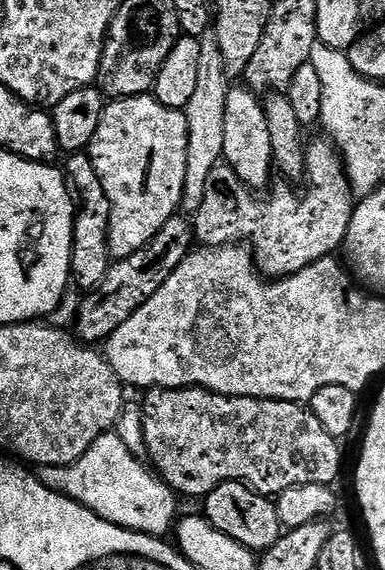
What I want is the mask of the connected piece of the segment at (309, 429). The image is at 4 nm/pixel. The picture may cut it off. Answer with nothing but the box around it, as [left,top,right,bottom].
[143,388,343,496]

